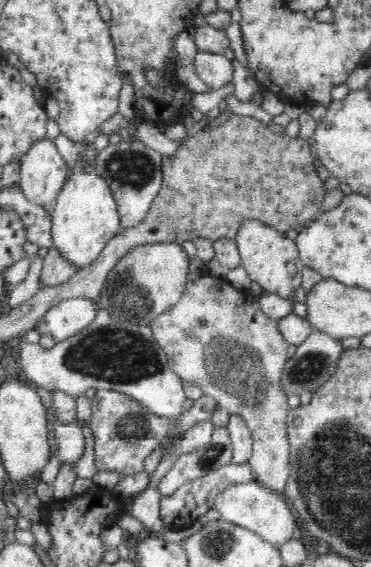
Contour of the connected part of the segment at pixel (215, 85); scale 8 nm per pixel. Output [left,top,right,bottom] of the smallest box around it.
[195,51,234,89]

